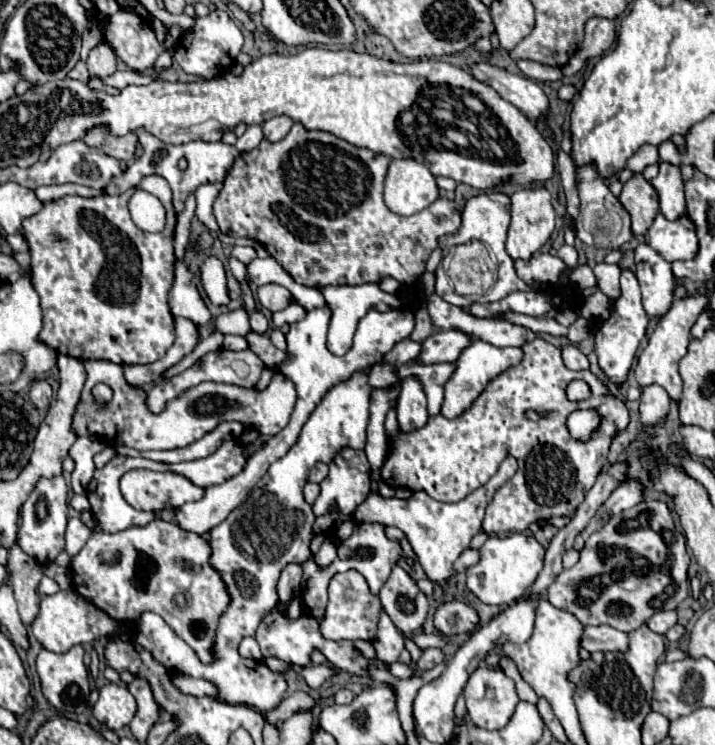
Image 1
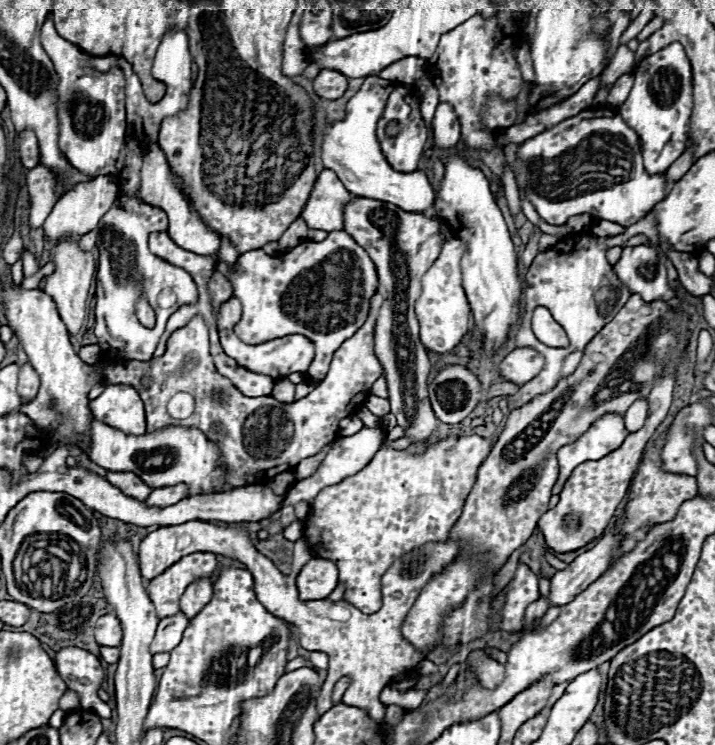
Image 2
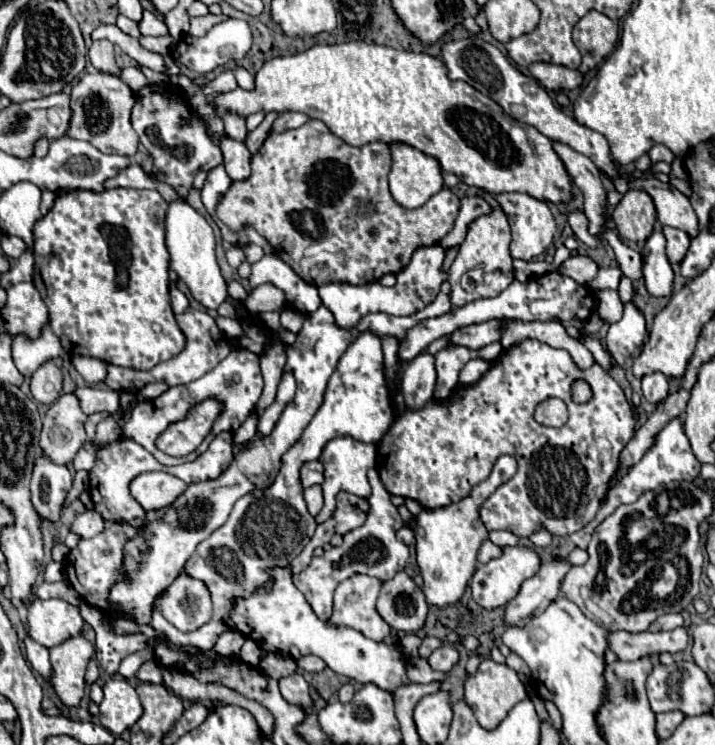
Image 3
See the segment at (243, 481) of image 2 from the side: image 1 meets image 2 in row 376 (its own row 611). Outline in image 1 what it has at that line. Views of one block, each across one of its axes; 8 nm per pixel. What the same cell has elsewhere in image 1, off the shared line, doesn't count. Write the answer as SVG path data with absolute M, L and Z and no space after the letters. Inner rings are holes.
M154 520L144 528L136 526L118 534L102 534L102 530L96 528L88 538L86 546L70 562L72 586L80 596L90 600L108 616L126 624L136 622L146 610L160 614L166 624L196 652L200 662L210 664L214 660L212 648L218 630L218 620L230 606L228 586L222 580L222 574L210 566L210 554L212 548L204 536L186 532L178 524L164 520ZM356 570L336 574L328 586L328 606L320 620L320 632L330 640L372 640L376 634L380 608L382 604L378 596L370 594L370 588L366 586L362 574Z

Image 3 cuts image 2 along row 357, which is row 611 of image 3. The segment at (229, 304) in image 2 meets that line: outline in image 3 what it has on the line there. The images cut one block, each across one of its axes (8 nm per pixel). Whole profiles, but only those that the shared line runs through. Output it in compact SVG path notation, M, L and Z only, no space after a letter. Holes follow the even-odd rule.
M270 568L270 582L260 586L250 598L236 598L230 610L232 624L246 638L252 638L264 652L286 654L298 660L300 656L314 654L326 662L330 670L340 676L348 676L360 684L376 684L382 690L394 692L400 686L410 684L406 676L408 660L400 646L392 642L374 642L362 636L358 630L346 626L332 626L320 620L302 592L292 584L292 576L286 568Z

